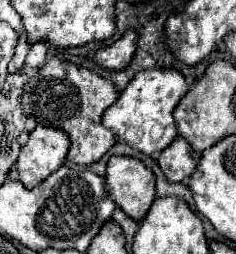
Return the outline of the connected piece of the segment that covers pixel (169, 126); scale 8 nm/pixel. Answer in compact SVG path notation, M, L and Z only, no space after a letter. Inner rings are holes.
M174 68L142 70L126 86L126 90L120 94L120 98L104 112L102 124L106 128L110 128L112 132L116 132L116 136L122 136L122 138L118 138L120 142L130 144L138 152L148 154L148 156L160 154L178 136L172 112L178 106L180 98L188 92L188 88L190 88L190 84L186 82L186 78ZM132 86L140 86L140 88L132 88Z

